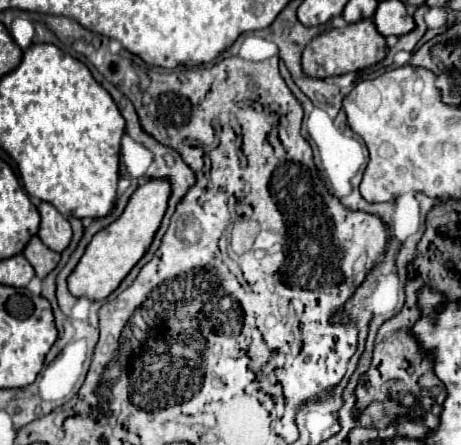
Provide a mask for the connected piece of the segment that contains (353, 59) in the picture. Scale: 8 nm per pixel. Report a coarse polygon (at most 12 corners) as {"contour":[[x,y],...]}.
{"contour":[[372,19],[314,37],[302,69],[316,79],[372,67],[386,39]]}

